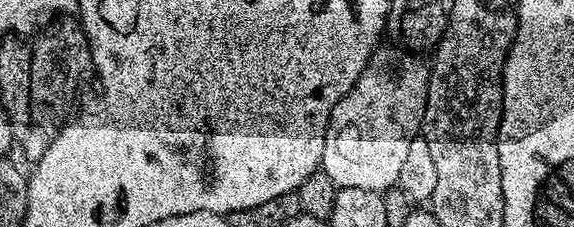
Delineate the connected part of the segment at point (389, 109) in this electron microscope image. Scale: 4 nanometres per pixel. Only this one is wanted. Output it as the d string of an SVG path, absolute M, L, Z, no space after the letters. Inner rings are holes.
M387 45L373 49L372 59L358 76L354 88L350 88L347 96L334 104L334 112L328 121L320 165L337 188L366 188L381 192L393 189L399 183L410 140L421 133L428 95L429 63L425 59L423 62L419 53L405 52L395 45Z

